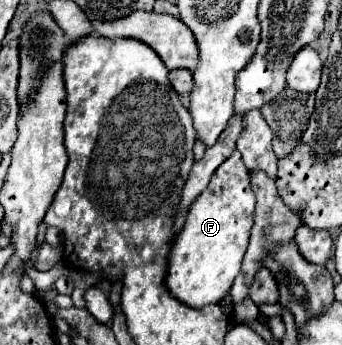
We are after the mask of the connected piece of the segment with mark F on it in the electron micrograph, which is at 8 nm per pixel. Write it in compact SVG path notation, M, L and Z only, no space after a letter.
M234 151L212 175L210 185L206 191L190 205L186 225L178 233L178 237L172 243L172 251L168 255L168 269L164 277L166 289L188 307L200 309L204 305L217 304L232 287L234 277L240 273L242 257L248 247L250 229L252 229L252 217L254 217L254 193L250 189L250 173L246 171L246 165L242 163L238 151Z

